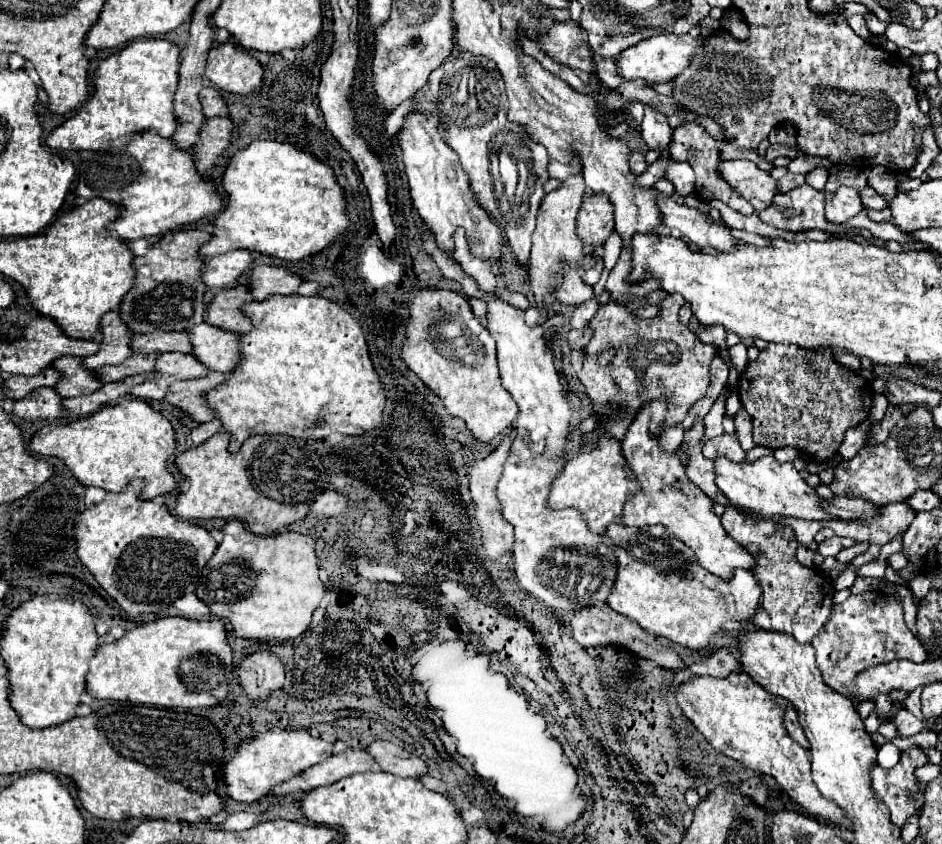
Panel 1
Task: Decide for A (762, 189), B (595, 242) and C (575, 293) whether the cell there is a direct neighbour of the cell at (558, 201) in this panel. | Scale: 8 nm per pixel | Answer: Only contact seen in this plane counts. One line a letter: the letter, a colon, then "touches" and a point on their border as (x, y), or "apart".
A: apart
B: touches (575, 225)
C: touches (560, 277)

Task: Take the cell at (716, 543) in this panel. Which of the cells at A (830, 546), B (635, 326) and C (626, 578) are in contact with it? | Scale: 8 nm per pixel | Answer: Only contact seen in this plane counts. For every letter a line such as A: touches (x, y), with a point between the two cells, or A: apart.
A: apart
B: touches (642, 409)
C: touches (679, 541)

